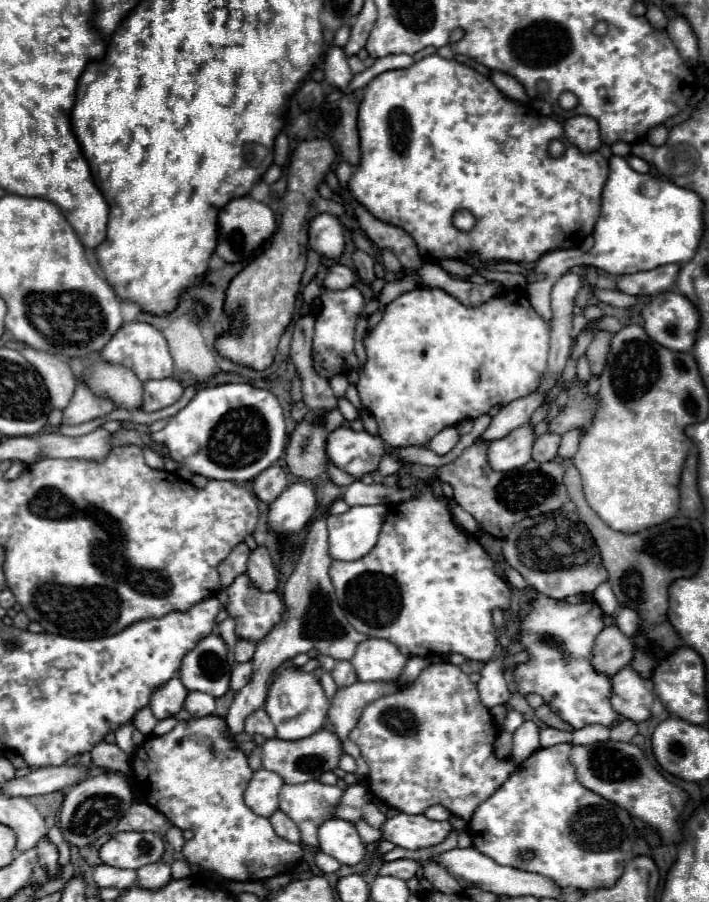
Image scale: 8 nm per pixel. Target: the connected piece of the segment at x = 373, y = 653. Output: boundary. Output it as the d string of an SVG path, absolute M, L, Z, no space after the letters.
M367 639L355 655L351 657L351 665L355 667L357 681L375 683L375 681L397 681L407 657L389 641L383 639Z

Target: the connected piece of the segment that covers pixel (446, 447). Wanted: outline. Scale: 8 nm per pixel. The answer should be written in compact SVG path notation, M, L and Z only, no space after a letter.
M447 427L447 429L443 429L441 433L437 433L437 435L429 441L429 447L431 447L431 451L435 451L437 455L445 455L445 453L449 453L449 451L455 447L457 441L459 441L457 429L455 429L455 427Z

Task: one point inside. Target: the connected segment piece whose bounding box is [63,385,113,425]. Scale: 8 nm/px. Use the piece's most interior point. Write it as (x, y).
(84, 406)

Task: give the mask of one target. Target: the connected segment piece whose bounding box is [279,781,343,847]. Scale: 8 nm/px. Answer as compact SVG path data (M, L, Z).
M305 781L305 783L297 783L297 785L285 783L279 793L281 811L287 813L297 823L297 827L301 829L301 841L309 847L319 845L317 829L321 823L325 823L327 819L333 817L333 809L339 805L341 797L343 797L343 791L337 785L325 785L321 781Z

